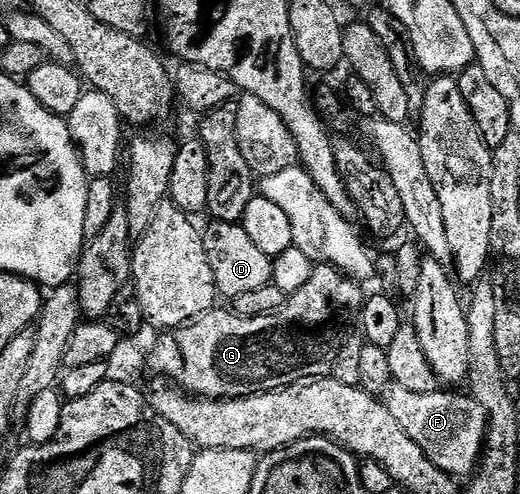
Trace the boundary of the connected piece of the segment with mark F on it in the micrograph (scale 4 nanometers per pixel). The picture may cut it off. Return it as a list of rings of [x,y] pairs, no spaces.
[[[390,381],[381,391],[381,401],[393,420],[409,432],[413,444],[417,444],[437,468],[452,476],[474,475],[487,440],[487,420],[481,404],[477,404],[470,393],[455,394],[459,392],[439,389],[443,388],[432,388],[427,394],[409,392],[401,388],[401,384]]]

